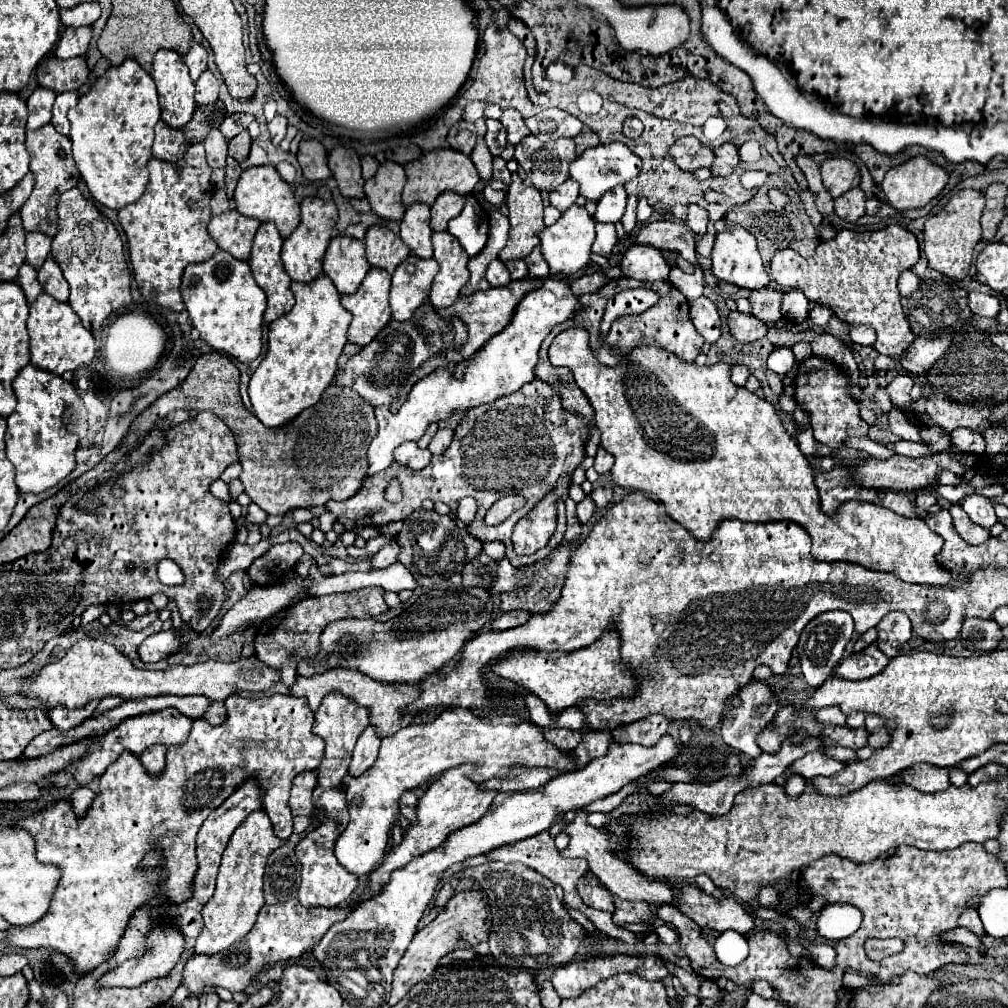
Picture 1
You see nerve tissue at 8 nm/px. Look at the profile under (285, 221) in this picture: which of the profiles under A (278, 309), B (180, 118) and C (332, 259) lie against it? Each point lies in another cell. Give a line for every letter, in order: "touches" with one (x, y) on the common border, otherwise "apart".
A: touches (276, 228)
B: apart
C: apart

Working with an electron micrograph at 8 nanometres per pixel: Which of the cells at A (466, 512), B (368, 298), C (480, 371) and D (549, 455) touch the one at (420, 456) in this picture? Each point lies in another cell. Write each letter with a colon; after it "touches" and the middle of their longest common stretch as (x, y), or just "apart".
A: apart
B: apart
C: touches (400, 444)
D: touches (412, 468)

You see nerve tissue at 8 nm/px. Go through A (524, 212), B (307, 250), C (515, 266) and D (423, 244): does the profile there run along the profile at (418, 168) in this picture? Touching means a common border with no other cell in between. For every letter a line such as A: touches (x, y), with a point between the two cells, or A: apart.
A: apart
B: apart
C: apart
D: touches (418, 202)

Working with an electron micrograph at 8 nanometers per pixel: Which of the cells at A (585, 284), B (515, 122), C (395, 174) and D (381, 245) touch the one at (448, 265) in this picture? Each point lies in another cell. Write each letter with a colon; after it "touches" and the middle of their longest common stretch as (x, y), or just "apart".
A: apart
B: apart
C: apart
D: apart

